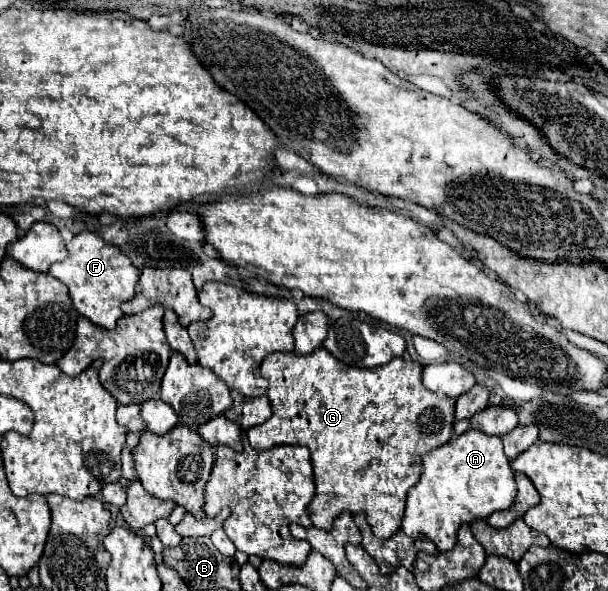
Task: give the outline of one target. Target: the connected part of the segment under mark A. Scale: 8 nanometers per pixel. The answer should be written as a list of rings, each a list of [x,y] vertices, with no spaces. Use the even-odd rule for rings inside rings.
[[[470,429],[460,437],[452,437],[446,445],[428,451],[422,461],[422,477],[418,485],[408,491],[406,511],[402,519],[402,531],[412,539],[428,539],[438,551],[450,551],[456,541],[456,533],[462,523],[472,523],[476,519],[488,519],[494,511],[510,509],[516,499],[516,481],[510,471],[510,461],[504,455],[500,437],[488,437],[478,429]]]

